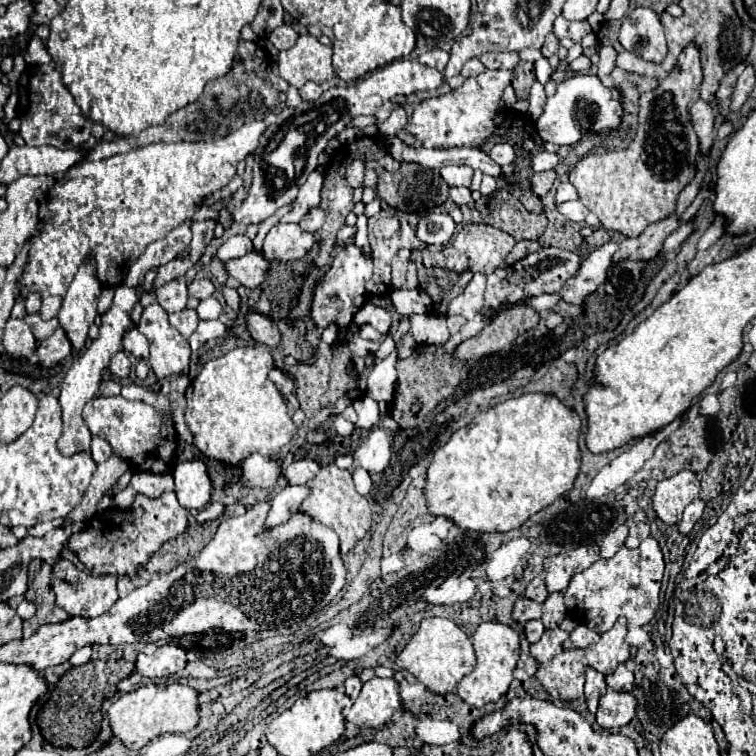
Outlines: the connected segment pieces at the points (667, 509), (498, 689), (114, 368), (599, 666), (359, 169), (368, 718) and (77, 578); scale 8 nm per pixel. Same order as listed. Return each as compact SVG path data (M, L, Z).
M684 469L674 477L662 479L656 485L652 507L664 523L672 525L682 519L684 507L692 503L698 497L698 493L700 493L700 479L690 469Z
M486 621L486 623L480 623L476 633L472 635L472 643L474 643L478 663L474 671L458 683L456 693L462 697L462 701L480 709L486 703L496 703L508 691L512 683L512 671L516 669L516 661L520 653L520 635L510 625Z
M124 351L116 353L116 355L112 357L112 361L110 361L110 371L112 371L116 377L128 377L130 371L132 371L132 361L130 361L130 357L128 357Z
M620 623L614 625L610 631L602 633L600 641L586 649L588 665L604 675L612 673L620 663L628 661L628 657L630 645L626 643L626 625Z
M356 159L356 161L352 161L346 169L346 181L356 189L356 187L360 187L360 185L362 185L364 173L366 173L364 159Z
M372 677L362 685L358 699L344 711L344 717L362 729L382 727L400 707L402 701L398 695L398 683L394 679Z
M58 559L52 575L52 589L56 591L56 605L62 607L70 615L78 617L98 617L104 615L116 601L118 601L118 591L116 591L116 577L114 575L104 575L104 577L92 577L76 569L70 561Z

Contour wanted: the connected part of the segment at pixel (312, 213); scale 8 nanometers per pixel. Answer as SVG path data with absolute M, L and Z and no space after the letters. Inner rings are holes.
M314 207L314 209L310 209L310 211L304 215L304 219L300 221L300 227L302 227L304 231L316 233L316 231L324 225L324 217L326 217L326 213L324 213L320 207Z

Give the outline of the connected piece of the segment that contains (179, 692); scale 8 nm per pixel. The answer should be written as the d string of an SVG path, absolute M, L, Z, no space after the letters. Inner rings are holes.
M148 683L136 691L122 695L108 709L108 721L116 739L128 749L142 749L148 741L162 733L188 733L198 723L198 693L188 685Z

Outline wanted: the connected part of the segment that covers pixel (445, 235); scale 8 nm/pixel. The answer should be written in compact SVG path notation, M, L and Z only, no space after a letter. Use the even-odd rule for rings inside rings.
M430 213L416 225L416 237L428 245L446 245L454 235L456 223L448 213Z

